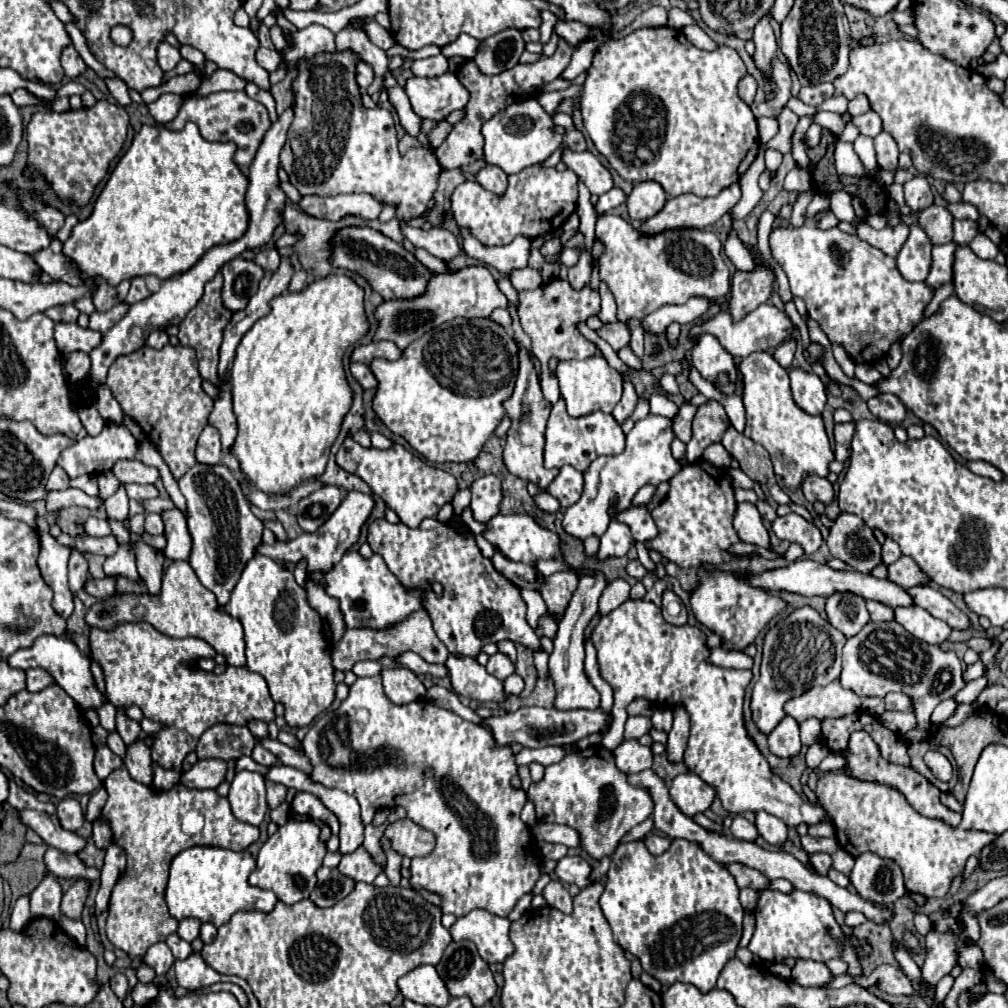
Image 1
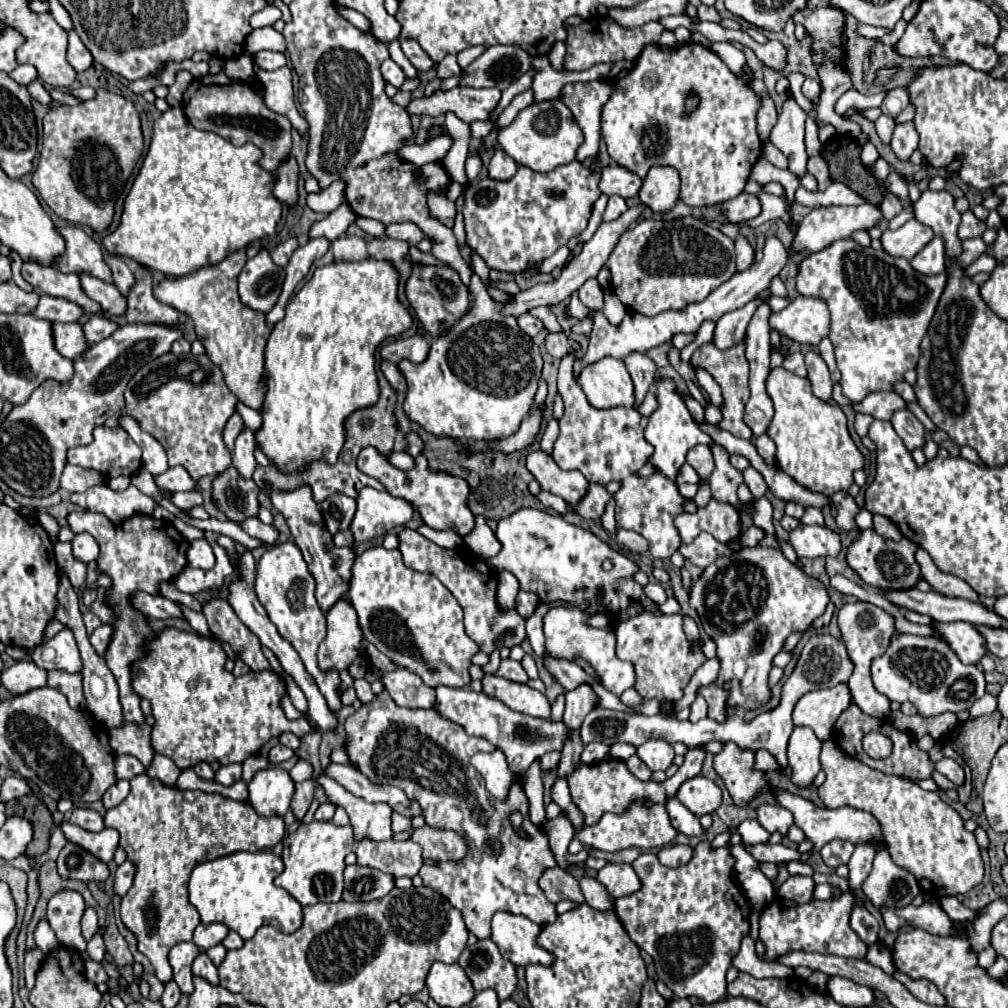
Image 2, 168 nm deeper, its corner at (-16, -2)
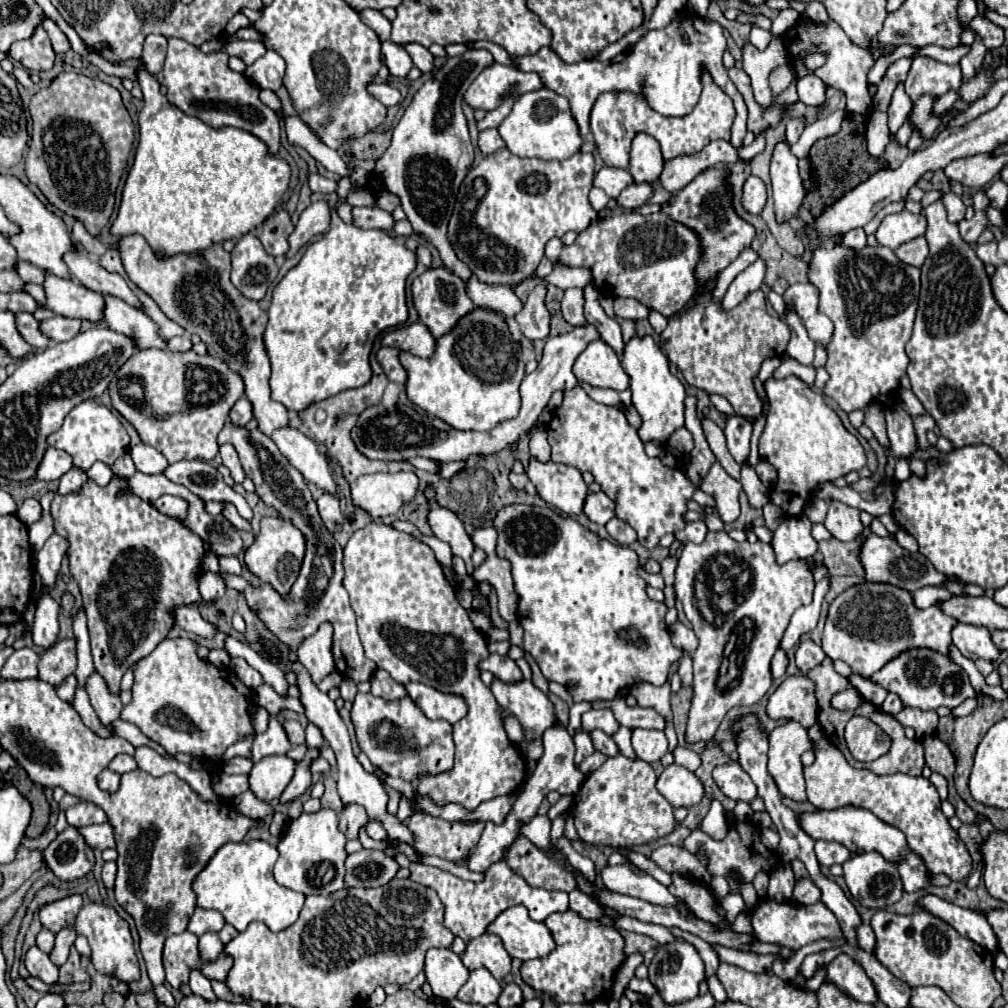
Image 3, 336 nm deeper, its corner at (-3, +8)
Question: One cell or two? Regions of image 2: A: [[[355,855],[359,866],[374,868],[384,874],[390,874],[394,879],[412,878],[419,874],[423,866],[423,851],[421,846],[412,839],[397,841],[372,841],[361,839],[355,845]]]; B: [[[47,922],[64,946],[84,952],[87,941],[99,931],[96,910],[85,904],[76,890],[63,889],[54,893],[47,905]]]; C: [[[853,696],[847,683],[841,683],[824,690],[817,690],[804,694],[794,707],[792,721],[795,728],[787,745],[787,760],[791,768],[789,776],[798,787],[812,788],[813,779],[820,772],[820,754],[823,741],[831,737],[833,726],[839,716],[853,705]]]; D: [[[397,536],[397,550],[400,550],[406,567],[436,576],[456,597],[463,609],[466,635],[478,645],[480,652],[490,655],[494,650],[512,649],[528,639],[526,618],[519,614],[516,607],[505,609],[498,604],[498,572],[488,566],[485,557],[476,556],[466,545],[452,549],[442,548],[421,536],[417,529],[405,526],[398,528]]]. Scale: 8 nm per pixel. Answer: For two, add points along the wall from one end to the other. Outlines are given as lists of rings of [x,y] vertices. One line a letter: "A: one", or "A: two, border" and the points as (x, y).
A: one
B: two, border (87, 905), (80, 918), (81, 936), (86, 941)
C: two, border (795, 726), (805, 725), (822, 741)
D: one

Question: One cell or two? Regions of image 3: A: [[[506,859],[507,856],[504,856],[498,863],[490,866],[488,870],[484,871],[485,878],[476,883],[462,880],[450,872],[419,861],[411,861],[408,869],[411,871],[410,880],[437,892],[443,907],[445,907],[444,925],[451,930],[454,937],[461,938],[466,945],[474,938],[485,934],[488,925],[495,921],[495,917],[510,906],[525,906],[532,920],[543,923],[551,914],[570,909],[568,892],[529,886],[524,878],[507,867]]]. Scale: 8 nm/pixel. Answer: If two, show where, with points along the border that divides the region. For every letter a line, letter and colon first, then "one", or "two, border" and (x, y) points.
A: one

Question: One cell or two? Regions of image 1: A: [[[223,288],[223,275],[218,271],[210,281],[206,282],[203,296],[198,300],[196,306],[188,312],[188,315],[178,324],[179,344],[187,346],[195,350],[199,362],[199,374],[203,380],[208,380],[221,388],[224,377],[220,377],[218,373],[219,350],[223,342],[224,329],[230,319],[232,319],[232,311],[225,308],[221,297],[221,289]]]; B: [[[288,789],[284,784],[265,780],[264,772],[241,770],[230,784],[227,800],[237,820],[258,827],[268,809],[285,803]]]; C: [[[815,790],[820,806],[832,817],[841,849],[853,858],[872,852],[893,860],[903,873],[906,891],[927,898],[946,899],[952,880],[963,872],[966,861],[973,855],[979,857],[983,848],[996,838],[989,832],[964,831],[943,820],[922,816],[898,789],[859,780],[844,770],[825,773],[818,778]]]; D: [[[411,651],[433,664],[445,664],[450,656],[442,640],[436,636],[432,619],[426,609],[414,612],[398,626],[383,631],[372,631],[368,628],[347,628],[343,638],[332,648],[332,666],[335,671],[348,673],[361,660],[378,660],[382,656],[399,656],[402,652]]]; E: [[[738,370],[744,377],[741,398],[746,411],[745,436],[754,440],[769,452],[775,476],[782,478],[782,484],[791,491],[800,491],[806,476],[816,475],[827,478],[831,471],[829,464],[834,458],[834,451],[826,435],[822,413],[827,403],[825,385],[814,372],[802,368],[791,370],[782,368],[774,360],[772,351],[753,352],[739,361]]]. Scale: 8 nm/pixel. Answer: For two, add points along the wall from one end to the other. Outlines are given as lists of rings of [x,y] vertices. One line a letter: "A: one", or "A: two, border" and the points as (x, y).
A: one
B: two, border (265, 780), (266, 803), (269, 808)
C: one
D: one
E: two, border (789, 370), (788, 380), (793, 400), (806, 412), (821, 415)

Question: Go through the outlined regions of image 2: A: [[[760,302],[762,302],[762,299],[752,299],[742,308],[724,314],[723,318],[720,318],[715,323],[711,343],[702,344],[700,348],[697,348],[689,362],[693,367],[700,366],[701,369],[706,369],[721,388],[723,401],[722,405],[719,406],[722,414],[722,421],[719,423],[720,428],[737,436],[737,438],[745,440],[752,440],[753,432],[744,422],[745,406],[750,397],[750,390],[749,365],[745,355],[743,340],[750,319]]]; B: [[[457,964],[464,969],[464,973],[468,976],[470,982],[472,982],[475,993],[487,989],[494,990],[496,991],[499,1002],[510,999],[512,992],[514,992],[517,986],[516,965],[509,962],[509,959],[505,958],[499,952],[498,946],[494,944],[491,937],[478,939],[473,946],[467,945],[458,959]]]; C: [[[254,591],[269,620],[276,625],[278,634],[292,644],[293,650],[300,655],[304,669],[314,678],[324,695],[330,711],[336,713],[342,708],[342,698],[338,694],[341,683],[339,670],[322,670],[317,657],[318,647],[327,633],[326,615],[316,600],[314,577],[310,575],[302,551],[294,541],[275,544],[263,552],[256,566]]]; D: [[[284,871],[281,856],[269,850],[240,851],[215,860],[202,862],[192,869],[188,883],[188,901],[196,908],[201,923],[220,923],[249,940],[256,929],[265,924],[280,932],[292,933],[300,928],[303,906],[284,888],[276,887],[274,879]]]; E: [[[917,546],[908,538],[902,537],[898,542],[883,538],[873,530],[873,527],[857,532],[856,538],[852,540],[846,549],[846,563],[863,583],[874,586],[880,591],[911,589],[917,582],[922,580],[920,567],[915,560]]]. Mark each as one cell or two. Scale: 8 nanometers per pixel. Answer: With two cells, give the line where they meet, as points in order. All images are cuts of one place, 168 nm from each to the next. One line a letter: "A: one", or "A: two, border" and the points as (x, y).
A: two, border (710, 343), (713, 343), (720, 349), (727, 349), (739, 342), (742, 343)
B: one
C: one
D: one
E: one

